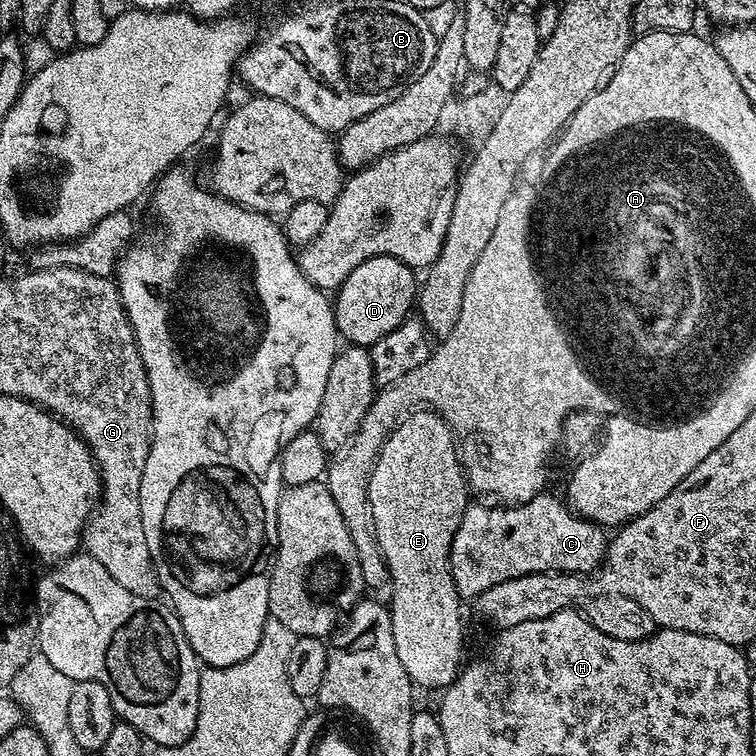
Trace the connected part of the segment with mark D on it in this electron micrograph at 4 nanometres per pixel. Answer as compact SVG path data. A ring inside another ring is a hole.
M379 256L354 266L334 292L336 330L352 346L370 346L408 319L418 296L418 276L398 258Z

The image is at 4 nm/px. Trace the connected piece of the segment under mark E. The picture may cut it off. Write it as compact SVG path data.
M416 410L413 416L408 416L404 421L397 423L388 434L388 441L382 446L380 457L372 467L372 473L368 479L368 513L372 515L372 533L376 536L376 544L380 548L380 555L384 557L384 563L388 565L388 580L393 584L392 604L387 605L388 613L392 619L394 630L394 650L398 650L398 659L406 674L411 678L413 685L420 688L437 688L443 690L451 686L459 676L462 667L460 654L464 650L464 620L460 617L460 592L452 581L454 570L448 561L450 546L454 542L454 534L458 530L458 522L462 522L462 514L468 509L470 503L470 489L464 479L464 470L460 467L458 444L452 435L452 430L443 416L431 410Z

